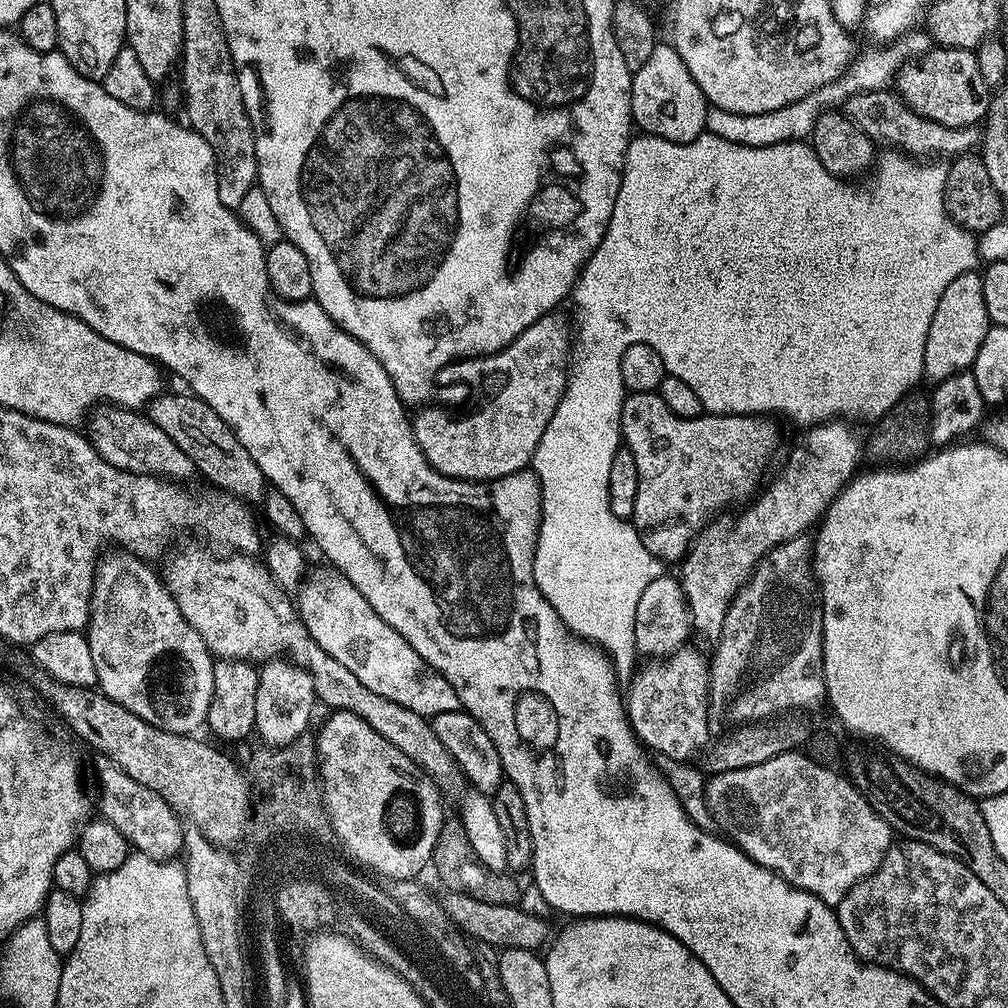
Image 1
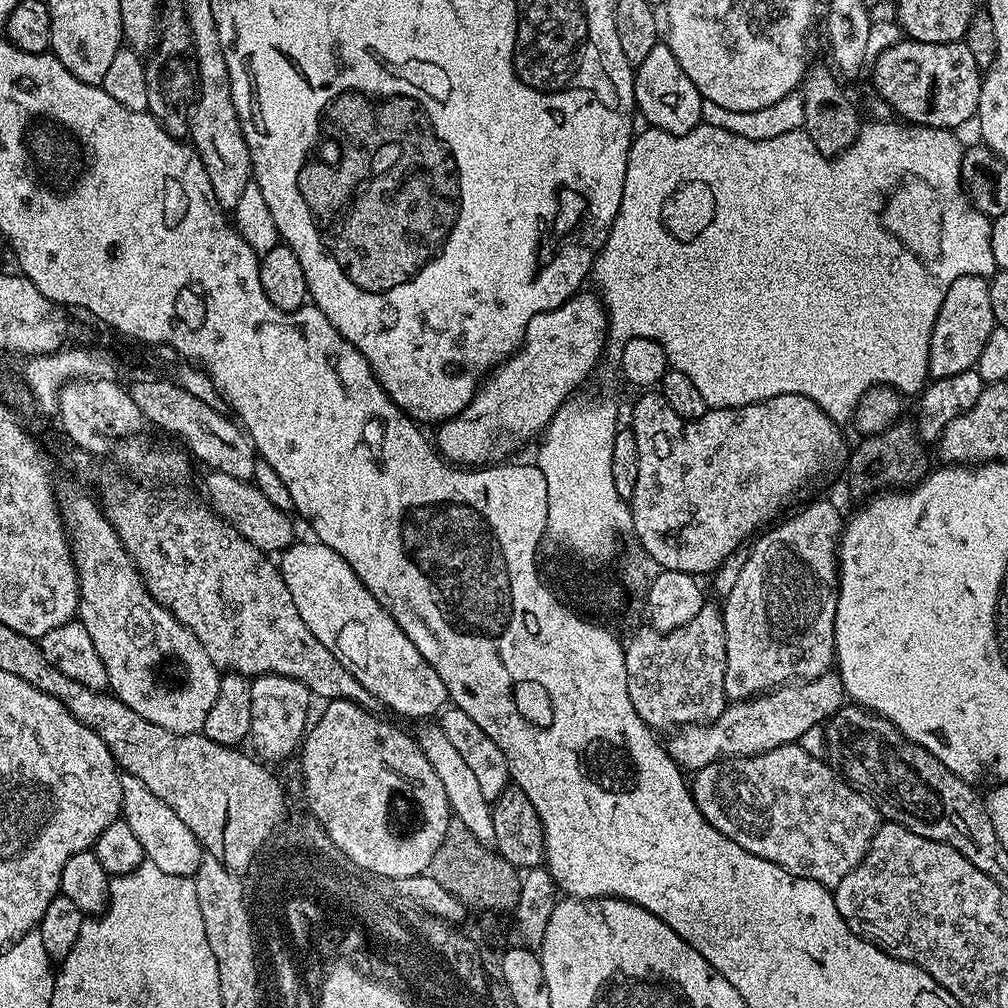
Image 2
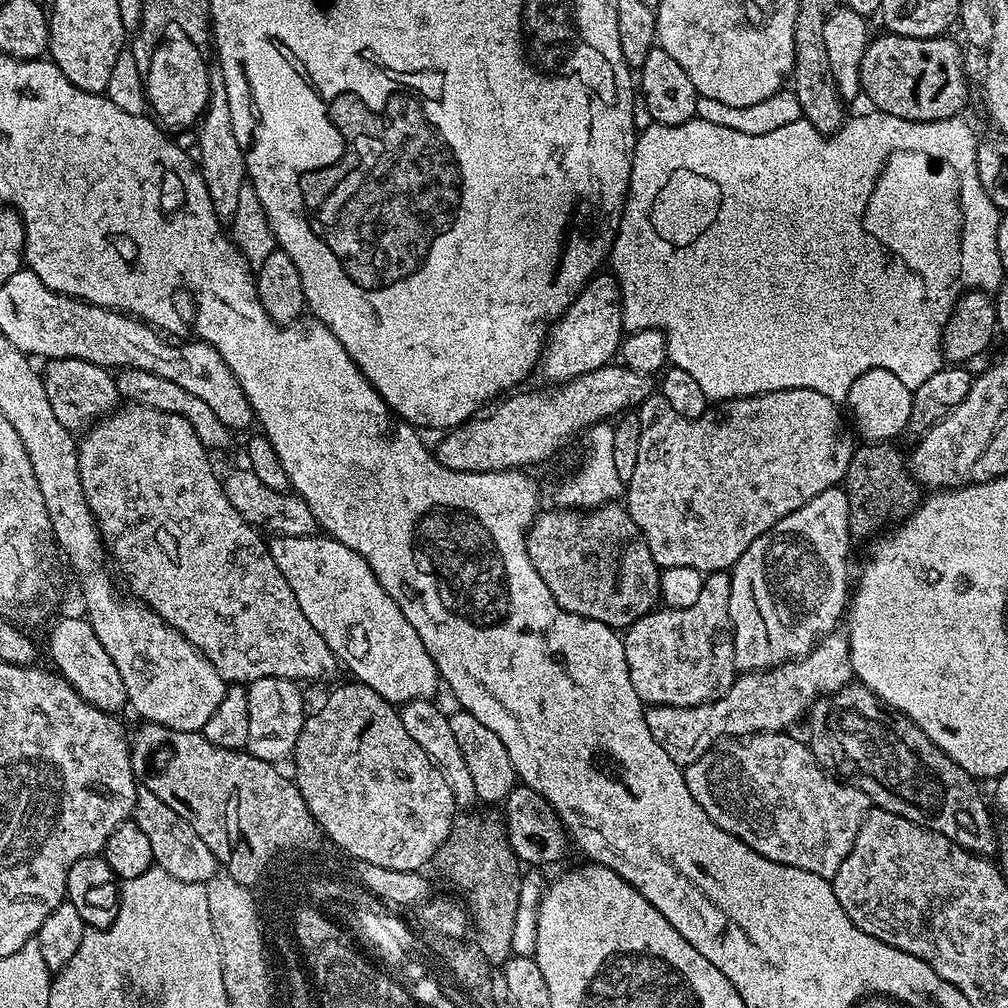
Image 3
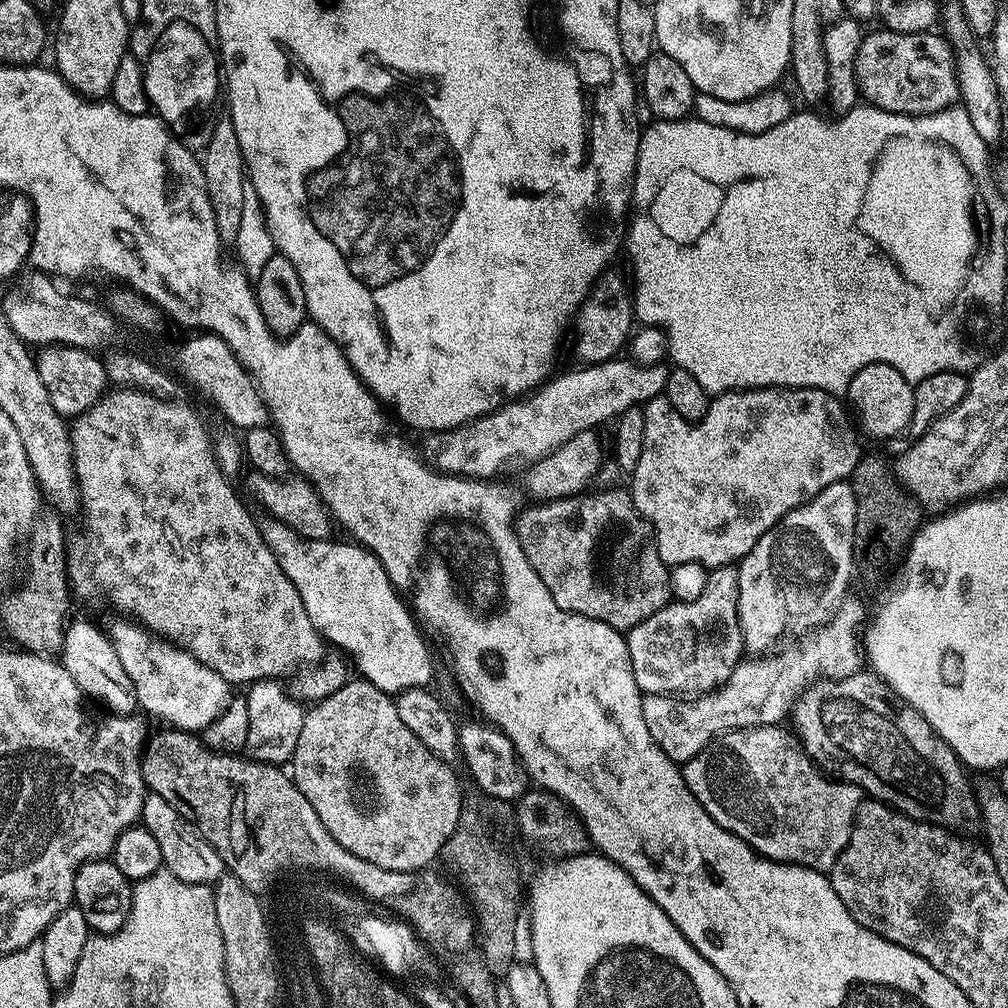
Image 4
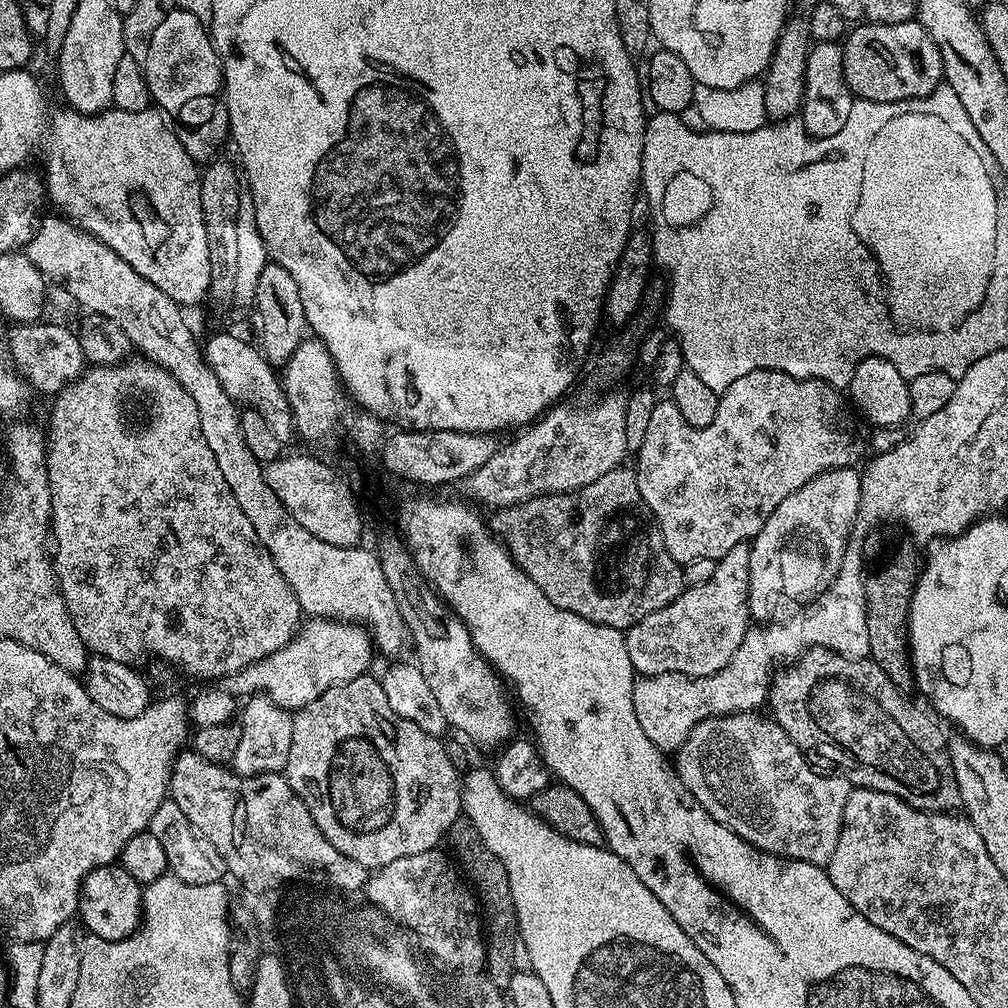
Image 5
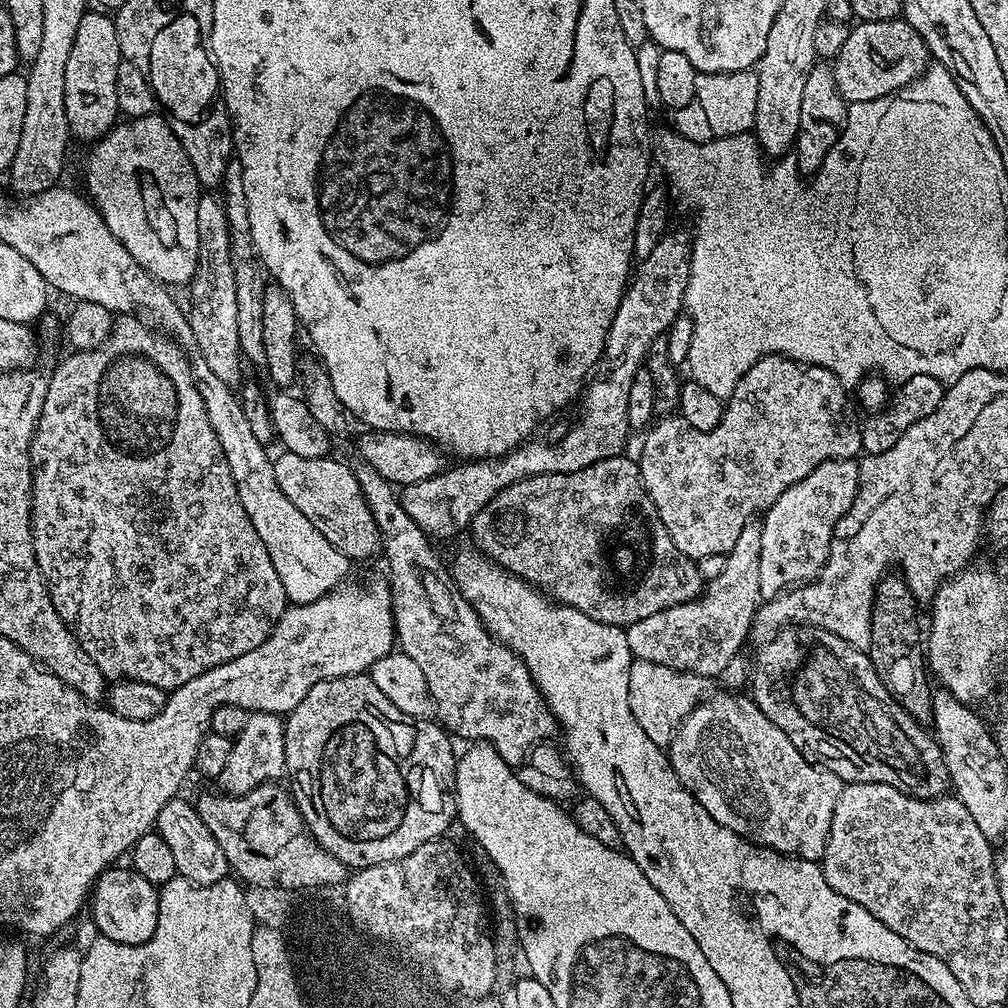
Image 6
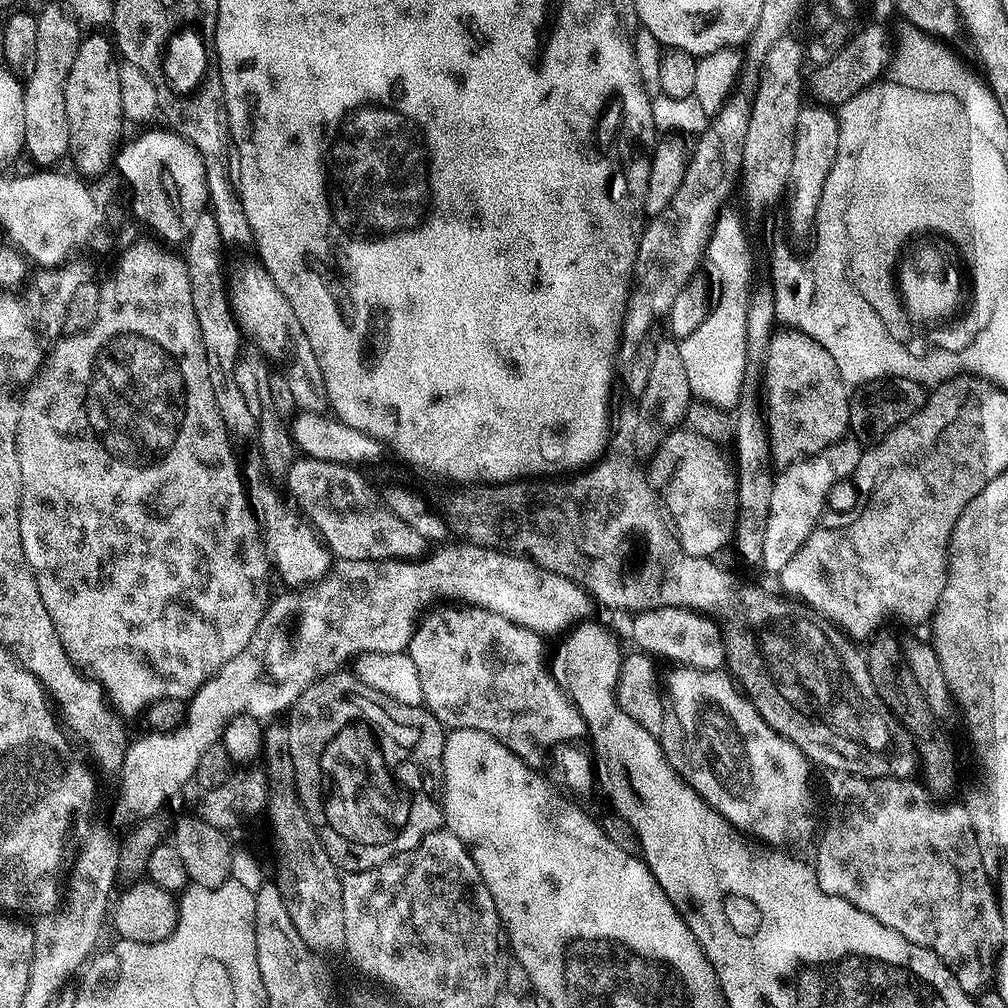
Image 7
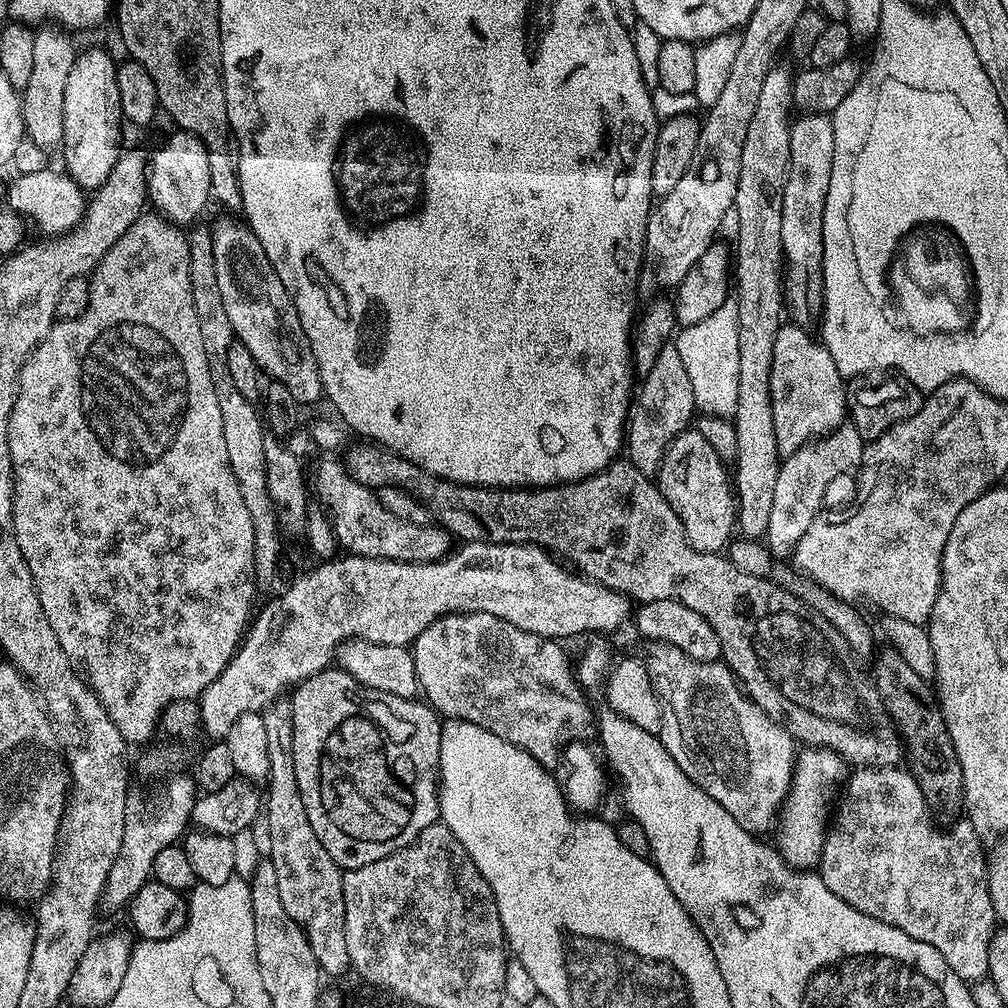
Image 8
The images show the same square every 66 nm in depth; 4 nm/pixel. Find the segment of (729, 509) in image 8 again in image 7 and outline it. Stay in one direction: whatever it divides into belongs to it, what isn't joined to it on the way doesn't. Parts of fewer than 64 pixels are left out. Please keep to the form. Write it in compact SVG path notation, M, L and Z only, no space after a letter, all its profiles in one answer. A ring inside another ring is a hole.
M684 426L669 432L656 446L646 475L660 497L682 550L691 556L711 558L715 551L733 543L740 508L737 469L731 463L728 465L717 441Z

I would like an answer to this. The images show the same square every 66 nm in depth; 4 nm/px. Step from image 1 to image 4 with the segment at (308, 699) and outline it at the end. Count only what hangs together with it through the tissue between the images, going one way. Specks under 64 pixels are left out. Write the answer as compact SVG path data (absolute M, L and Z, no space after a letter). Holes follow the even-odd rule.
M275 679L257 680L247 689L250 731L246 733L244 752L259 764L284 766L291 761L298 734L302 734L305 705Z

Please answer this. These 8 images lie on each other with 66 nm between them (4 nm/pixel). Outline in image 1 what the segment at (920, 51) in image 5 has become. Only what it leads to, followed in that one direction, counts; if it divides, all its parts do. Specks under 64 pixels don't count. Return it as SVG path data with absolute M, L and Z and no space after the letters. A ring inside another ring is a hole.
M939 46L930 48L929 52L913 55L897 68L894 88L900 99L922 118L947 128L979 125L988 114L990 89L986 82L982 82L975 51Z

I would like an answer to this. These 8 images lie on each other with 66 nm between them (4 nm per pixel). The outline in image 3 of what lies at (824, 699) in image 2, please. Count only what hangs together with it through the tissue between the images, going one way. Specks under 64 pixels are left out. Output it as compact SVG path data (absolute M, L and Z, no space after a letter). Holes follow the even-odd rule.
M829 634L807 656L795 662L737 675L728 691L711 702L698 704L695 708L657 704L649 707L644 717L646 726L650 726L650 734L654 734L654 742L658 742L658 746L670 754L675 764L687 766L702 758L702 754L725 738L743 738L756 732L791 729L791 724L800 715L801 719L817 698L844 688L852 679L847 635Z

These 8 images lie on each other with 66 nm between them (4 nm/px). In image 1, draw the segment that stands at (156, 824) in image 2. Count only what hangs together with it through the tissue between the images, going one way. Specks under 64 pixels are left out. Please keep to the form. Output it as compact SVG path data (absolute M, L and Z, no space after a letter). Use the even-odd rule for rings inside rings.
M104 758L99 762L100 782L104 786L102 806L112 806L109 822L118 826L118 830L122 830L129 845L139 855L149 856L152 860L175 861L184 851L186 828L181 817L177 816L176 811L162 797L154 794L154 790L146 790L142 782L134 782L130 774L116 767L111 760Z

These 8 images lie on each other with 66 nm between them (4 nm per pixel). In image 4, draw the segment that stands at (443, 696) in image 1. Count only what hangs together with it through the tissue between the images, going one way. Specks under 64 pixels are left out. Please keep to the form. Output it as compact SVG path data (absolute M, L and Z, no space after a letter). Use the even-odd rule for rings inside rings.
M265 515L263 519L259 521L262 538L270 554L278 558L286 578L294 582L310 622L314 622L325 641L330 640L352 655L363 679L389 694L431 685L432 656L420 633L421 625L373 552L355 542L335 544L332 538L313 540L311 536L299 536L273 516Z

